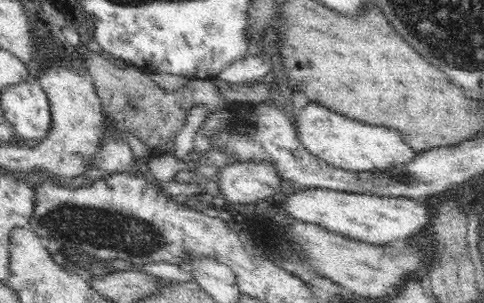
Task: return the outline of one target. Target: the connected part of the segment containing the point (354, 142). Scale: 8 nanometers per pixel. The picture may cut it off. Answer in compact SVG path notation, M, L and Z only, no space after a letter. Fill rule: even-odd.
M309 102L306 107L296 111L294 115L295 130L301 144L312 155L340 169L376 171L393 165L404 165L413 160L416 155L415 151L404 143L402 136L396 130L346 117L316 102Z

